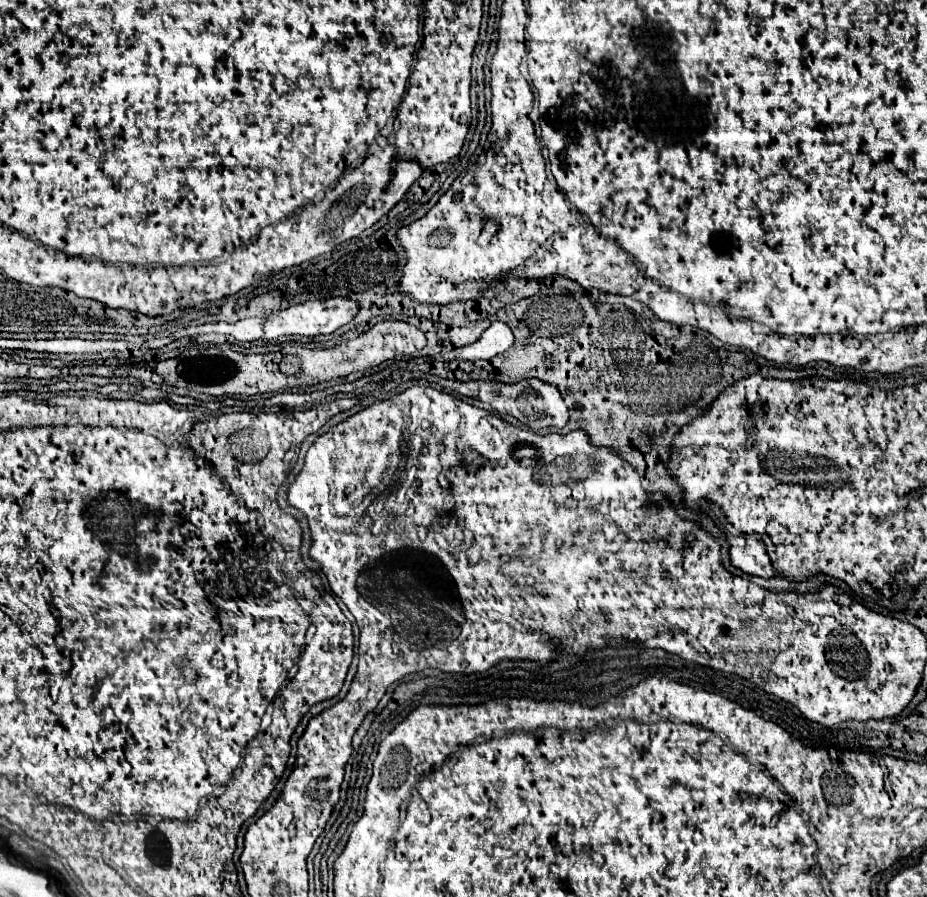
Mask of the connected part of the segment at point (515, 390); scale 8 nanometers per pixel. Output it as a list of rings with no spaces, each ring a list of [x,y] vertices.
[[[531,378],[531,380],[521,380],[517,384],[501,384],[497,380],[489,380],[489,382],[469,382],[469,384],[457,384],[457,392],[473,398],[473,400],[481,400],[493,406],[495,412],[499,414],[509,414],[513,418],[517,418],[521,424],[525,424],[527,428],[531,428],[533,432],[543,430],[543,428],[563,428],[569,420],[569,410],[559,394],[559,390],[555,386],[543,386],[541,380]]]

